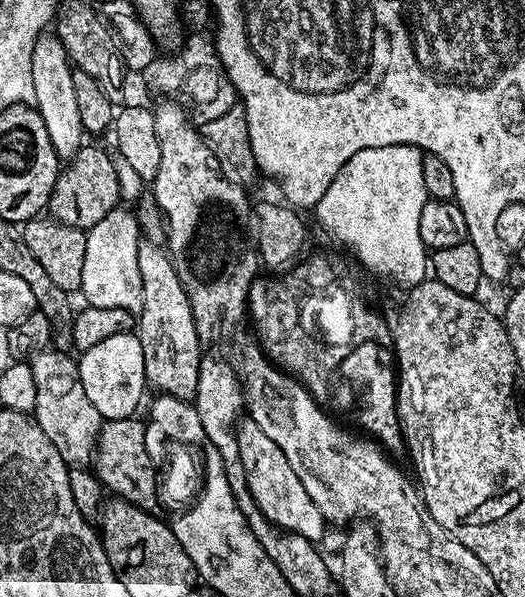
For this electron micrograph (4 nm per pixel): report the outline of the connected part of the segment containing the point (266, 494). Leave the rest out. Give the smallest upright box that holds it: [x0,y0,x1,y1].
[236,417,326,543]

